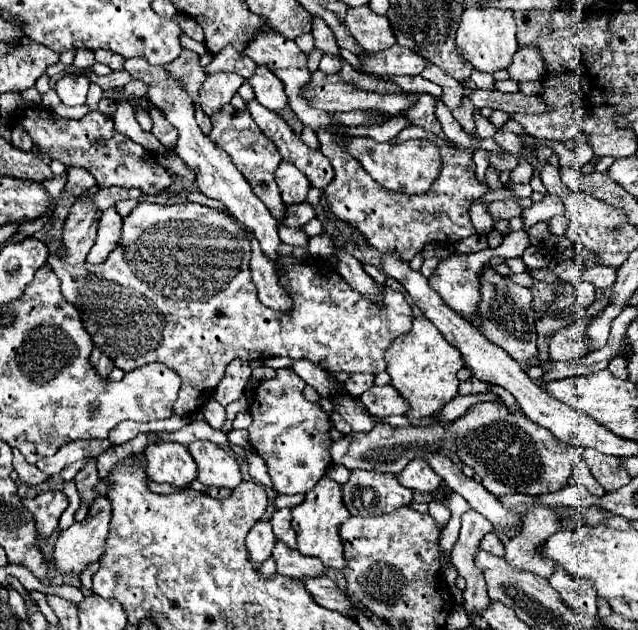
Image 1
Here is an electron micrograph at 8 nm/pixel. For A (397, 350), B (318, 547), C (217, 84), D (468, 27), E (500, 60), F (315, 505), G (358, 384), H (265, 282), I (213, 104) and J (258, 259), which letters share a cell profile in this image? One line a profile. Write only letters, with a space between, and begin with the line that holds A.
A
B F
C I
D E
G
H J

